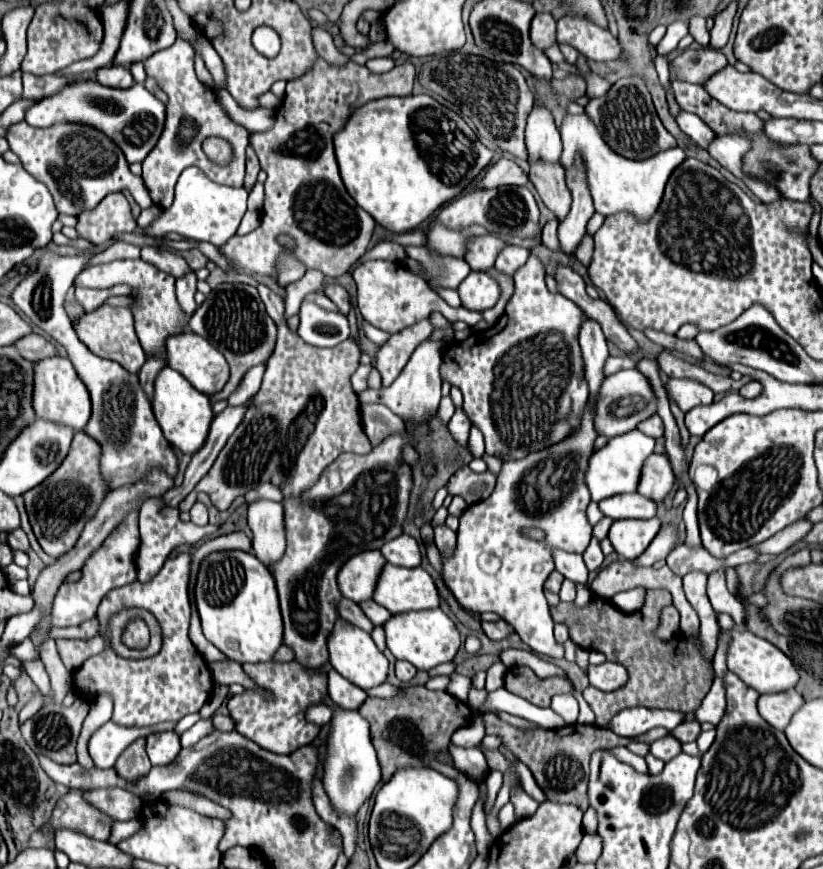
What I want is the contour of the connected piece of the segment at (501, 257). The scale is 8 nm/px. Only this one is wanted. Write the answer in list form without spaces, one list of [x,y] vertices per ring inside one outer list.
[[[506,246],[506,248],[498,254],[494,268],[496,268],[500,274],[504,274],[504,276],[512,276],[514,270],[518,270],[522,264],[526,264],[528,252],[530,252],[530,250],[520,248],[520,246]]]

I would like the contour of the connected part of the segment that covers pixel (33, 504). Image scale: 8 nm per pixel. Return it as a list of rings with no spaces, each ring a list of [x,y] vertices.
[[[80,430],[74,434],[70,454],[62,462],[62,466],[54,474],[50,474],[48,480],[38,484],[38,488],[32,488],[24,494],[32,530],[42,550],[52,558],[64,556],[76,546],[86,522],[94,516],[94,512],[98,512],[100,504],[110,492],[108,484],[102,480],[100,456],[100,444],[92,436],[86,436],[84,430]]]

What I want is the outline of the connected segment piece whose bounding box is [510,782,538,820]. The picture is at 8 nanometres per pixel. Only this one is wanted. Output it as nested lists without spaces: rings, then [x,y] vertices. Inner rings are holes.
[[[514,782],[514,784],[510,786],[510,794],[512,794],[512,804],[516,806],[516,816],[518,816],[518,820],[520,820],[520,818],[528,818],[528,816],[532,816],[532,814],[536,812],[538,802],[524,792],[524,788],[520,786],[520,782]]]

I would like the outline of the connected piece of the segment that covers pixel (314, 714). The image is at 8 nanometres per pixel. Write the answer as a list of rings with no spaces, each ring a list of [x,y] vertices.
[[[326,704],[314,706],[308,712],[310,712],[310,720],[314,720],[314,724],[328,724],[333,716],[332,708]]]

